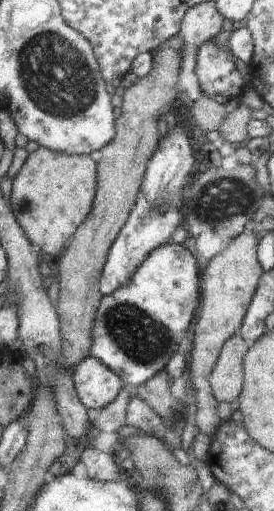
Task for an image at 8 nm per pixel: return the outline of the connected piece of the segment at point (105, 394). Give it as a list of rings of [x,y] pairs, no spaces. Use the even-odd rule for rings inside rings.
[[[86,357],[73,368],[73,381],[80,402],[88,408],[104,408],[114,402],[124,383],[97,358]]]

